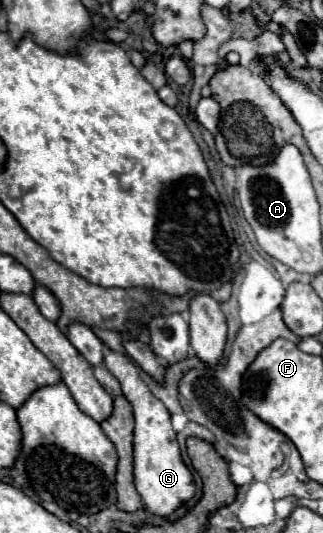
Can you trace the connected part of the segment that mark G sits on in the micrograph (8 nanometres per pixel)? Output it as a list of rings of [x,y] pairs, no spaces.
[[[107,349],[105,367],[117,377],[125,399],[133,405],[135,411],[135,439],[133,439],[135,471],[133,473],[135,473],[135,487],[143,499],[143,507],[153,515],[169,517],[175,509],[179,509],[195,495],[193,473],[181,459],[177,433],[171,427],[171,413],[167,413],[167,407],[141,381],[135,363],[125,353],[115,353]]]

